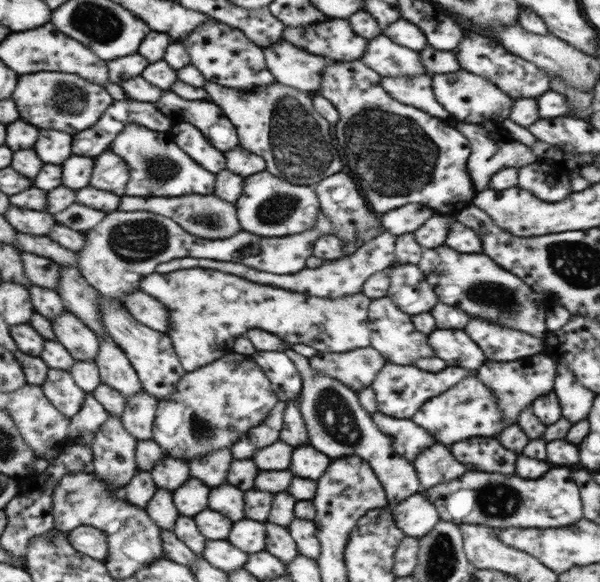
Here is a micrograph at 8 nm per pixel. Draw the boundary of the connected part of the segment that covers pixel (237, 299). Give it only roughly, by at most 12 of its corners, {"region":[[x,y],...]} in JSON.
{"region":[[156,270],[186,372],[252,328],[291,345],[369,347],[362,292],[293,294],[217,270]]}

